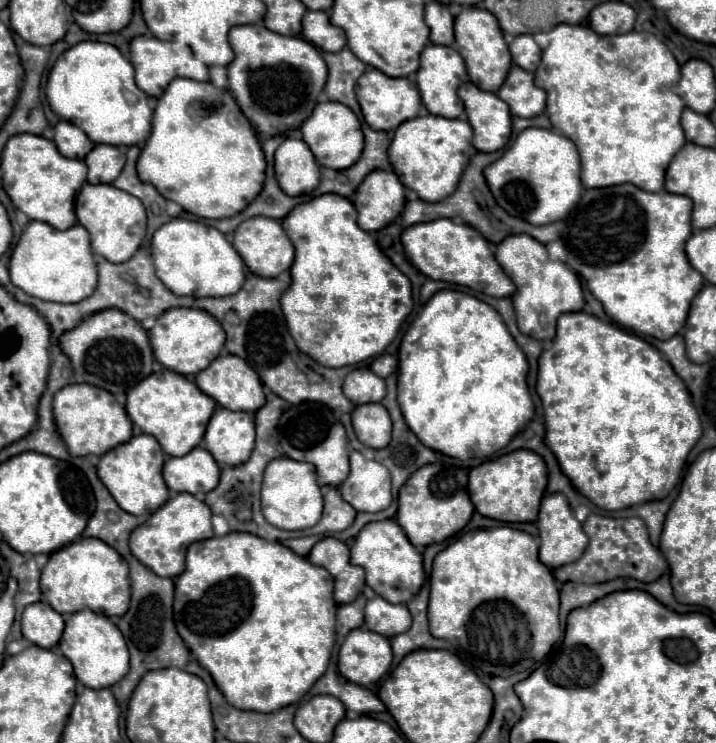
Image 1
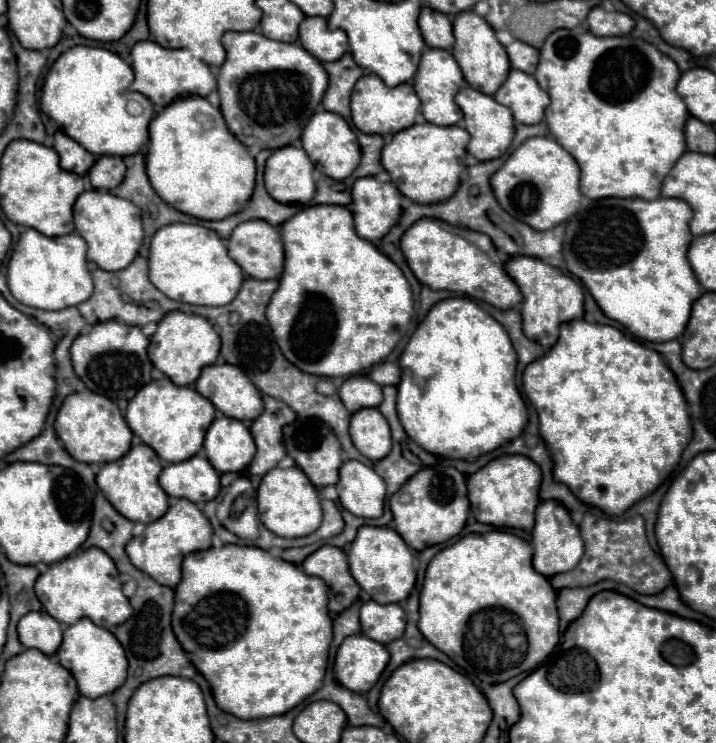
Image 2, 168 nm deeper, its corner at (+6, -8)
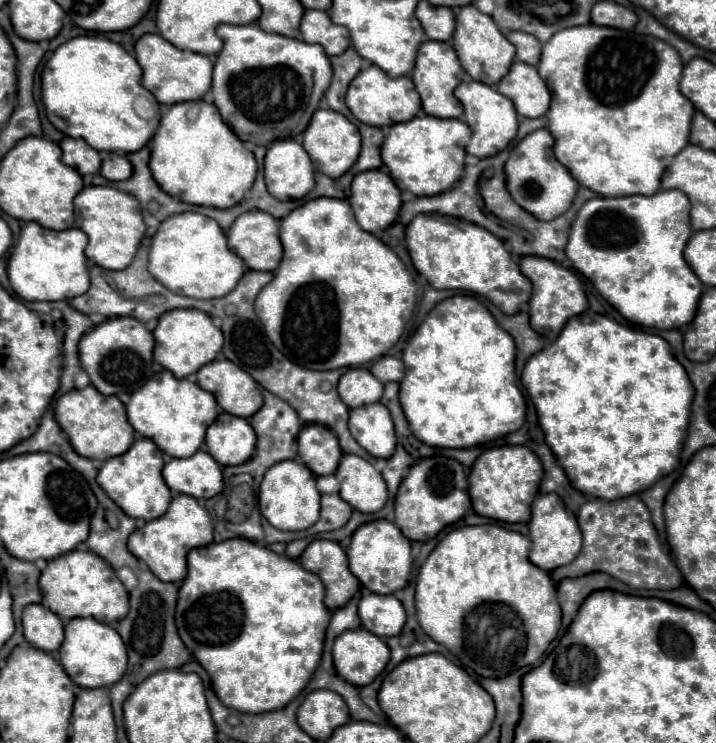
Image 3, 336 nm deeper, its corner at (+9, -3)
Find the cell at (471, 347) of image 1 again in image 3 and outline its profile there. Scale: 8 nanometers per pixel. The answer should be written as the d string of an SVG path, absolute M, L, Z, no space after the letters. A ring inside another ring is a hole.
M453 295L445 301L441 301L439 305L435 305L435 309L429 311L429 315L425 317L425 321L419 325L419 329L415 331L415 335L409 339L405 351L403 351L403 363L405 363L405 377L401 381L401 391L399 391L399 397L401 397L401 405L403 405L403 411L405 411L405 417L409 421L409 429L411 433L431 445L431 447L453 447L453 449L469 449L469 447L475 447L475 445L481 445L481 443L487 443L487 441L493 441L493 439L499 439L499 437L505 437L513 431L517 431L523 421L525 421L525 399L523 399L523 393L519 391L517 387L517 375L515 375L515 341L511 339L511 335L507 335L507 331L503 331L497 321L491 317L491 313L487 311L487 307L483 303L479 303L475 297L471 295Z

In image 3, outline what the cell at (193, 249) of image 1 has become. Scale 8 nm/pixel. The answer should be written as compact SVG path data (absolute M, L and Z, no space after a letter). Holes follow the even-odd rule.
M193 211L167 217L153 235L149 249L149 273L169 291L195 299L217 299L231 293L245 273L243 265L243 259L227 247L219 223Z

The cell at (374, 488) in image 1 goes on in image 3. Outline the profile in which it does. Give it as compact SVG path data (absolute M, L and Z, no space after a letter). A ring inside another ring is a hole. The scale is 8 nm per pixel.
M343 455L335 477L341 483L341 499L361 513L379 511L389 497L381 473L361 457Z

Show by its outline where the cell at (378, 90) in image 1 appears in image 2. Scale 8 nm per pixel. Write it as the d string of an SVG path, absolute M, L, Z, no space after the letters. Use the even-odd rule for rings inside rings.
M366 74L352 92L352 122L358 130L366 134L394 134L402 128L410 128L414 124L414 118L418 114L420 100L410 84L400 84L394 88L388 88L376 74Z

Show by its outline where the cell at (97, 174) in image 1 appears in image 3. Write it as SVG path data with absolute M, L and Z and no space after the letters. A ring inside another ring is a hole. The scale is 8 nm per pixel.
M107 153L103 155L103 165L101 165L101 175L109 181L123 181L131 177L131 163L123 153Z

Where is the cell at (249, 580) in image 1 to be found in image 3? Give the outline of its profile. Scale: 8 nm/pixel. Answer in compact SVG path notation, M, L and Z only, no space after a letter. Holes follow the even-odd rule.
M235 537L235 539L227 539L221 543L211 543L207 547L197 547L189 551L187 557L189 563L189 573L179 589L179 603L177 603L177 613L175 613L175 621L177 621L177 629L179 635L183 639L183 643L191 649L191 653L195 655L195 659L207 669L207 673L211 675L211 683L213 689L217 693L217 697L221 699L223 705L243 711L243 713L267 713L267 711L275 711L279 707L285 707L291 699L295 699L303 687L309 683L311 675L315 673L319 661L321 661L321 653L323 653L323 639L325 639L325 629L329 623L329 609L325 607L325 603L321 605L321 579L311 573L305 571L297 561L285 557L285 555L277 555L267 547L261 547L253 541Z

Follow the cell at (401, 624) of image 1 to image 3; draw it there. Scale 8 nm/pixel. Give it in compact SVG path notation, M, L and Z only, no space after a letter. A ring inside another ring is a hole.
M369 593L359 603L359 617L367 631L379 637L399 635L405 625L405 609L395 595Z

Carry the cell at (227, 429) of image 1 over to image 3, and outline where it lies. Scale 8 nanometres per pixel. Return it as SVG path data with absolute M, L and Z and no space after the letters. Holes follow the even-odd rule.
M221 413L209 425L205 445L219 465L241 465L255 451L255 431L247 419Z

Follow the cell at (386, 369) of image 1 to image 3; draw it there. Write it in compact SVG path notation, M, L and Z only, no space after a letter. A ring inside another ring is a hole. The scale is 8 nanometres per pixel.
M385 355L385 357L379 357L373 365L371 365L371 373L383 381L383 383L389 383L389 381L401 381L403 375L405 375L405 367L403 367L403 361L397 359L397 357L391 357L391 355Z

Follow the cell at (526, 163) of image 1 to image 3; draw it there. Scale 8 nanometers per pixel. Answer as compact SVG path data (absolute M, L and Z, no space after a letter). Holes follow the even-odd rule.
M537 129L529 133L511 153L507 165L507 189L511 197L529 213L533 213L541 221L551 221L563 215L579 189L579 183L571 177L571 173L555 159L553 155L553 137L547 129Z

